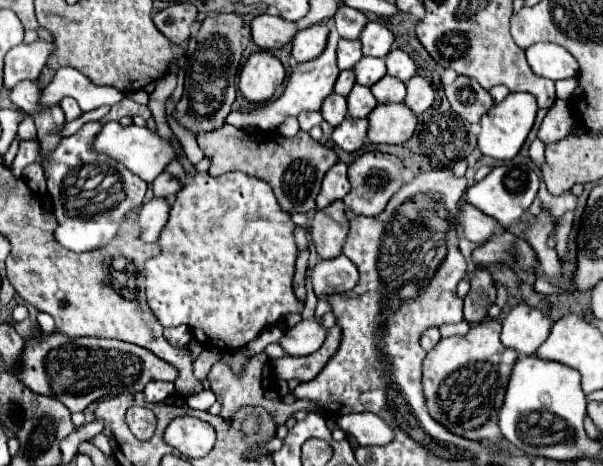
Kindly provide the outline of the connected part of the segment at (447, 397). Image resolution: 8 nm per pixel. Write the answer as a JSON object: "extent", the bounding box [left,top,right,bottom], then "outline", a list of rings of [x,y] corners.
{"extent":[424,319,518,445],"outline":[[[484,319],[474,323],[466,335],[440,339],[440,343],[424,359],[424,389],[430,415],[446,429],[474,441],[490,439],[494,445],[502,439],[498,431],[498,407],[506,393],[506,379],[514,367],[518,353],[500,341],[500,321]]]}

